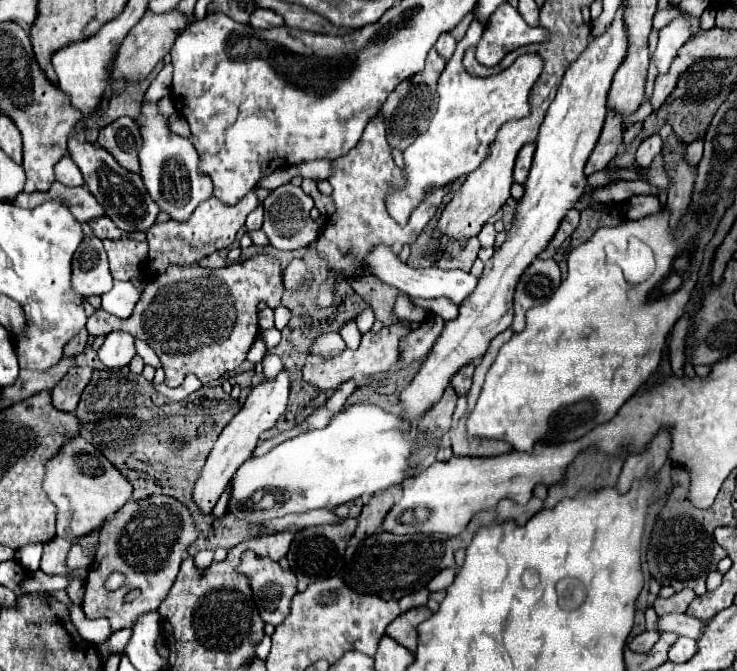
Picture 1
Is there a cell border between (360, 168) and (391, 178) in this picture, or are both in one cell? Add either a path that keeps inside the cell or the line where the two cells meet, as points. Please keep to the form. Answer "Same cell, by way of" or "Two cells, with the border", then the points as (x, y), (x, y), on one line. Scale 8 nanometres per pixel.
Same cell, by way of (375, 178)

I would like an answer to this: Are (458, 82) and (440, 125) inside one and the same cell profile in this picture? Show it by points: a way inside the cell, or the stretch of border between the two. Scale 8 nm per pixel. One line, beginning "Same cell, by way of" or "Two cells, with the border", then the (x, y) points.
Same cell, by way of (445, 103)

